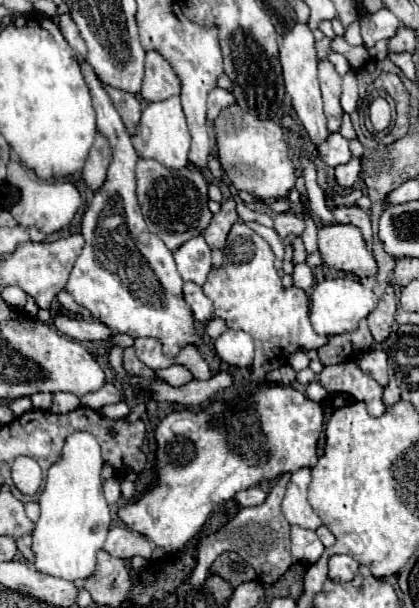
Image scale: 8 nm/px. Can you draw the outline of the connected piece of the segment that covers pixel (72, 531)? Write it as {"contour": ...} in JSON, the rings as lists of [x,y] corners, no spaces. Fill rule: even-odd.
{"contour":[[[74,432],[64,446],[62,460],[56,462],[46,476],[44,492],[40,494],[40,520],[36,522],[36,528],[32,532],[32,552],[34,552],[34,568],[42,574],[56,576],[56,578],[68,578],[68,580],[80,580],[88,578],[94,572],[96,566],[96,554],[102,550],[106,532],[110,528],[110,510],[104,500],[102,492],[102,456],[100,446],[96,438],[88,432]]]}

